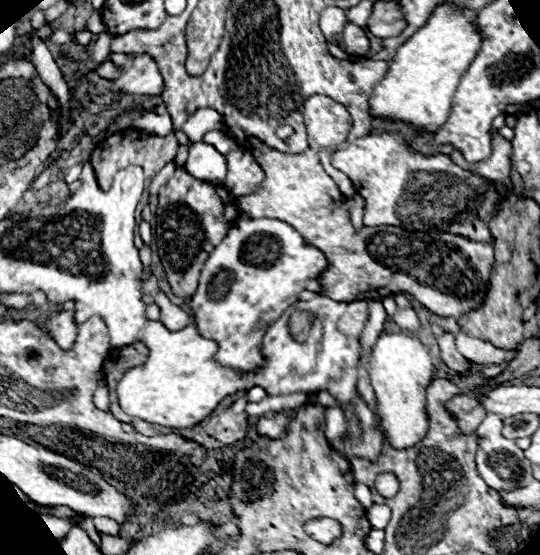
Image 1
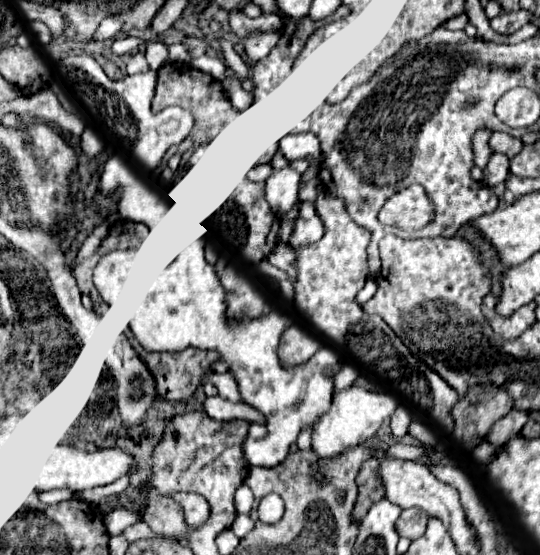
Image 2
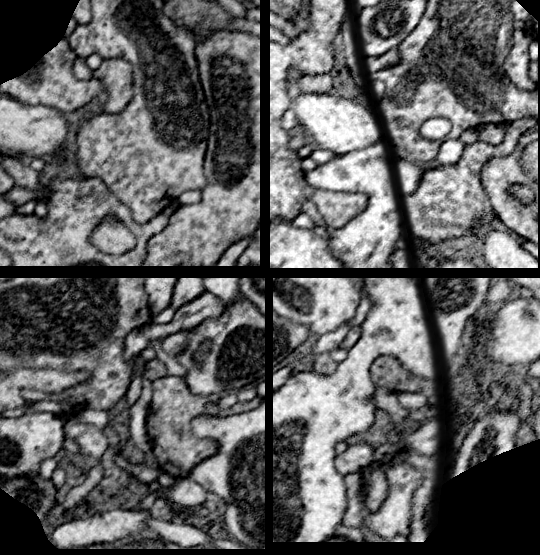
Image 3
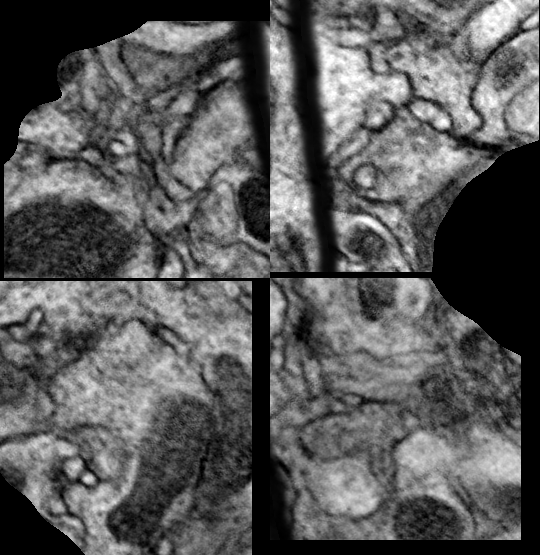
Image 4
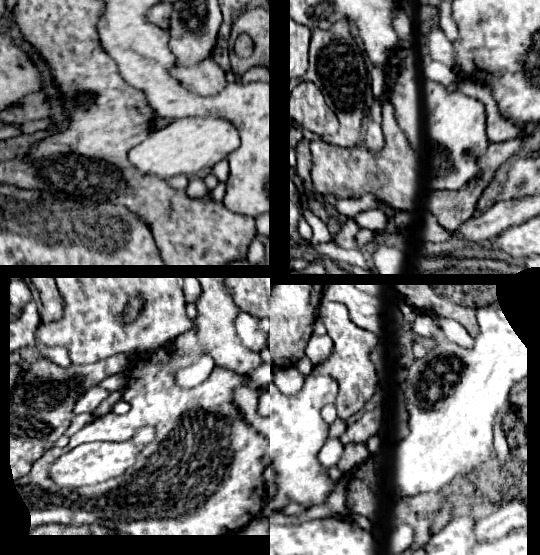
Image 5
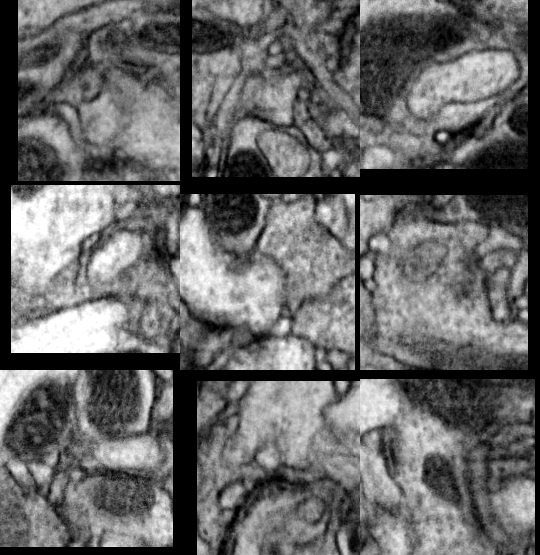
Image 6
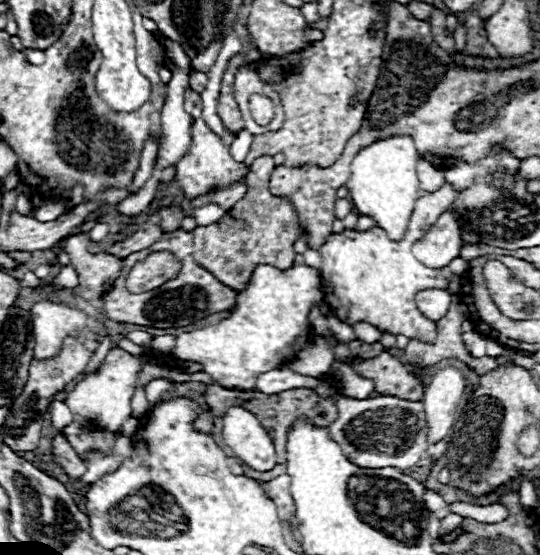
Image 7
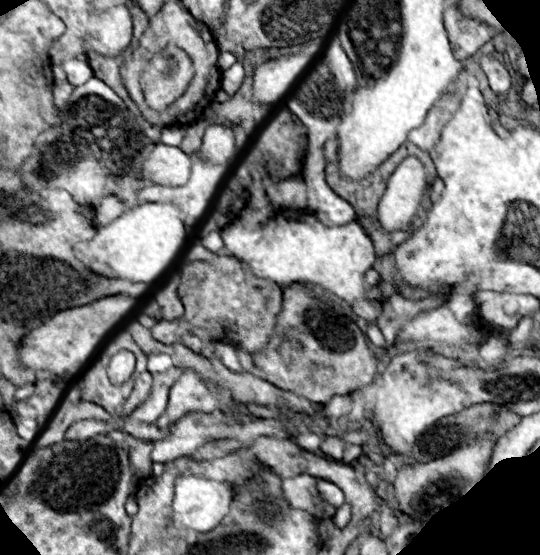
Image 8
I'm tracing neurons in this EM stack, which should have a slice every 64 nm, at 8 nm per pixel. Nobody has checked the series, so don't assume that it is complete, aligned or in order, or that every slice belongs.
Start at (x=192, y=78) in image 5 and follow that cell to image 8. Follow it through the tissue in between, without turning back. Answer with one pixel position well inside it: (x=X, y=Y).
(x=167, y=165)

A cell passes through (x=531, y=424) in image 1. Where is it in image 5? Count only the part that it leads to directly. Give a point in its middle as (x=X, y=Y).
(x=158, y=14)

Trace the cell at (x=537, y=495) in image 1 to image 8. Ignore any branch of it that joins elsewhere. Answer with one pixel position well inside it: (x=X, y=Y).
(x=96, y=137)

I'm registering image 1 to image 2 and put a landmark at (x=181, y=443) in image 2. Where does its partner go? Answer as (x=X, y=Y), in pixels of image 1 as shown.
(x=267, y=477)

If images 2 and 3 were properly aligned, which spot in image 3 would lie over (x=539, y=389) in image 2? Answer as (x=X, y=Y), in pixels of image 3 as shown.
(x=140, y=3)

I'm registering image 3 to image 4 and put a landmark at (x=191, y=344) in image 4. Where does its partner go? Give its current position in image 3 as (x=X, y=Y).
(x=196, y=197)

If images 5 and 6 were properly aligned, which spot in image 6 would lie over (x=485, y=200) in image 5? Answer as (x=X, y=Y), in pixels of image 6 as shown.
(x=75, y=47)

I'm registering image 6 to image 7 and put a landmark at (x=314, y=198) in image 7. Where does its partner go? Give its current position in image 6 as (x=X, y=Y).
(x=340, y=327)

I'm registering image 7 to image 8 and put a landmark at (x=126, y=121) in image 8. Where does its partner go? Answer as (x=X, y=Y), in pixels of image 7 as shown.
(x=494, y=241)

